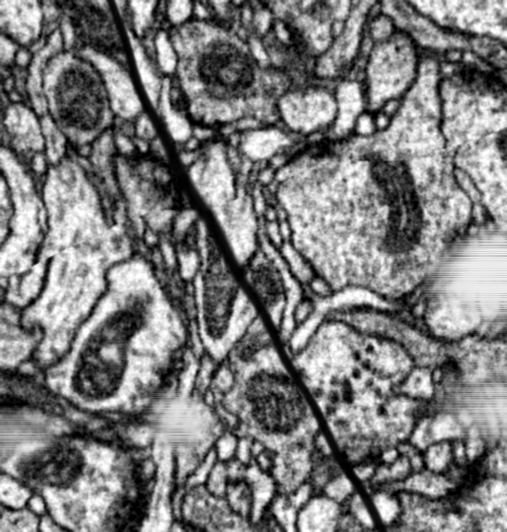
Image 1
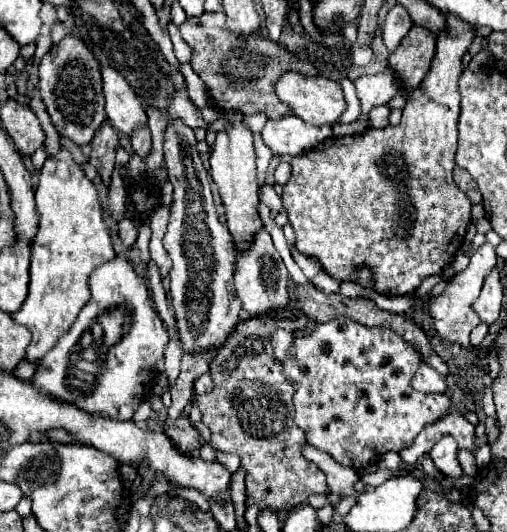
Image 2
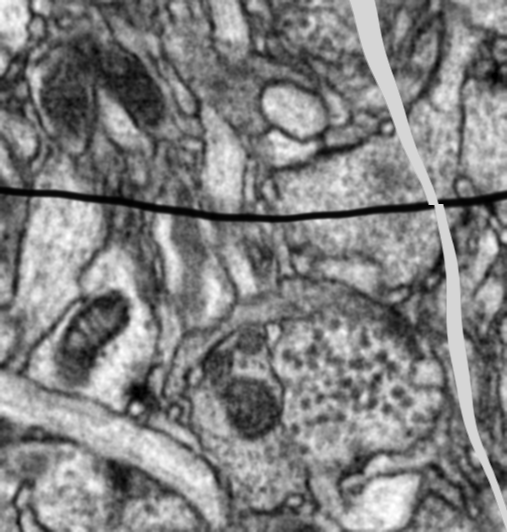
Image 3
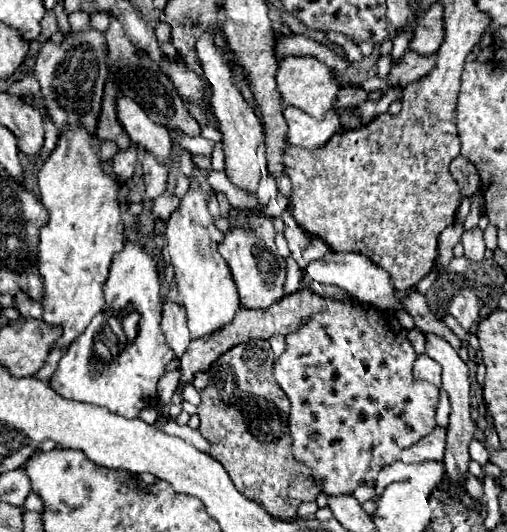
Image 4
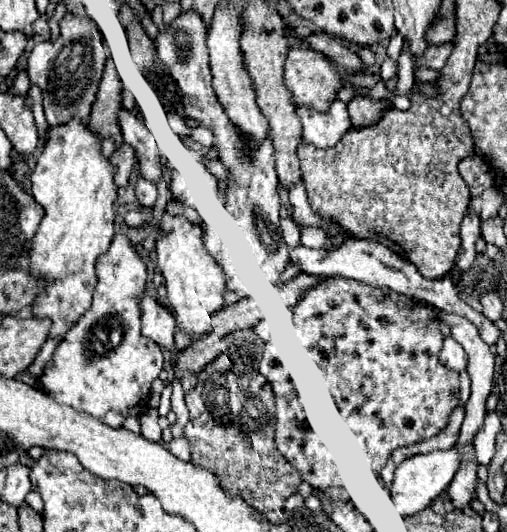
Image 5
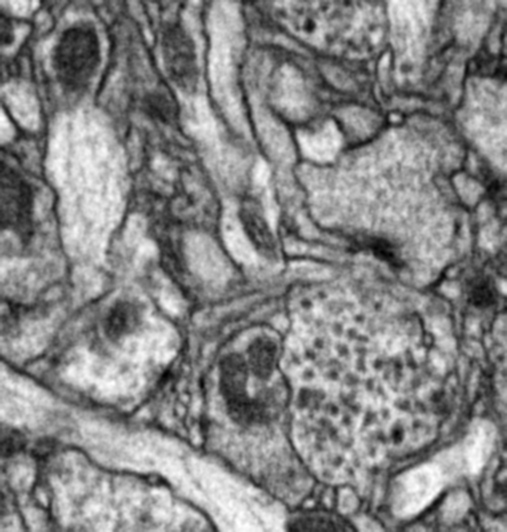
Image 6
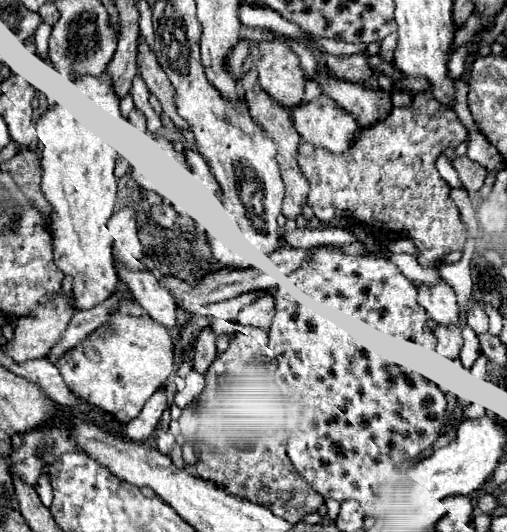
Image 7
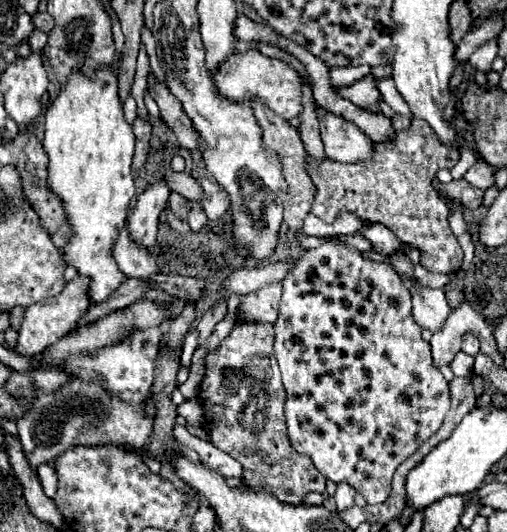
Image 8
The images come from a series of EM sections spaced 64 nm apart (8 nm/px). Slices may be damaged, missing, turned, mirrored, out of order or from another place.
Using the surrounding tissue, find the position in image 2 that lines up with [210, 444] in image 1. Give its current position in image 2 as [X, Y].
[191, 451]

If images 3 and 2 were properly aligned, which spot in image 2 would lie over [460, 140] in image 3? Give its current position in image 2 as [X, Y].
[458, 131]

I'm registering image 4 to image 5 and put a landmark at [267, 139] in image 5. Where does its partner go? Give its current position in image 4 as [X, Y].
[260, 141]

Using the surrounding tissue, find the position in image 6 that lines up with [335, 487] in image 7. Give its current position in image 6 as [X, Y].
[331, 472]

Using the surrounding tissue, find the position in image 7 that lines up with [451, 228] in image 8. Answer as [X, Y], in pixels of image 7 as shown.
[454, 208]

